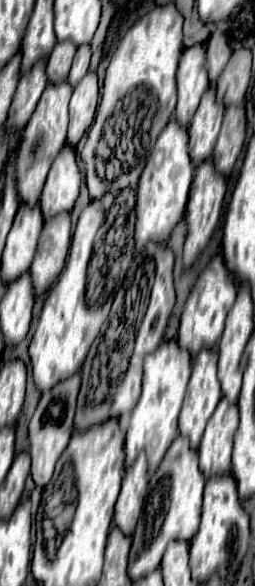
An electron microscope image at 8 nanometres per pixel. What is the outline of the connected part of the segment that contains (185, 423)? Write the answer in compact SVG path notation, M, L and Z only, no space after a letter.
M203 348L193 362L191 380L179 414L179 434L189 438L189 446L193 450L197 450L205 424L219 400L221 388L217 380L217 352L215 348Z

